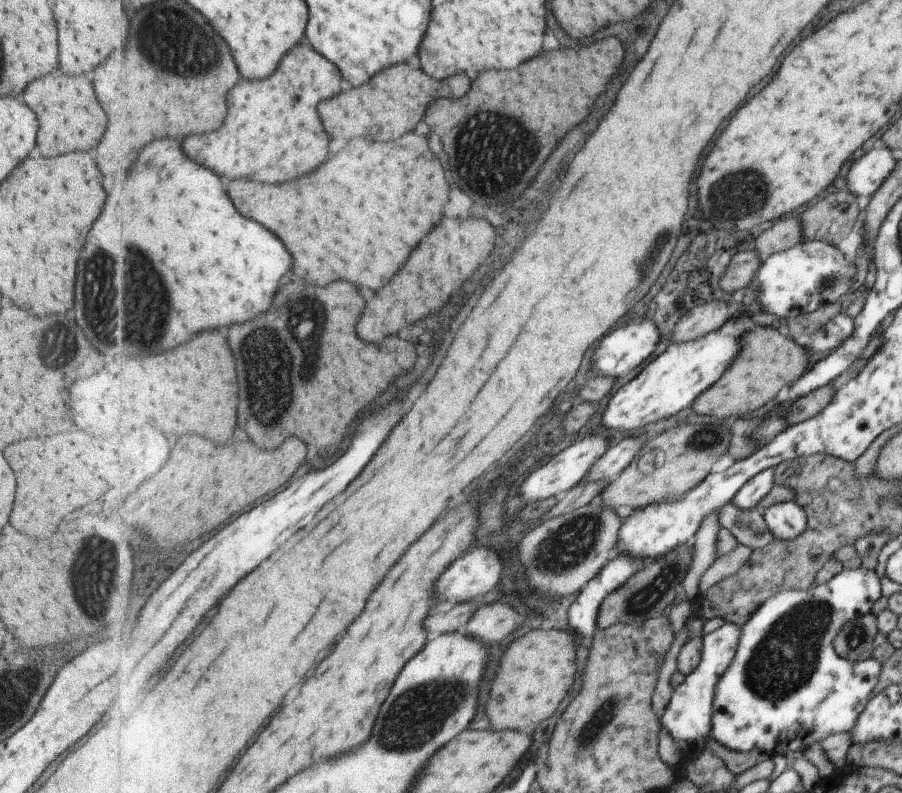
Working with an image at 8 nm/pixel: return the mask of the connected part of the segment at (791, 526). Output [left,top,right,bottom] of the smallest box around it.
[764,501,806,541]

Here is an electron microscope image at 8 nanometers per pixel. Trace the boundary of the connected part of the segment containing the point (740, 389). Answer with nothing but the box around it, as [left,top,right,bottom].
[693,327,807,420]

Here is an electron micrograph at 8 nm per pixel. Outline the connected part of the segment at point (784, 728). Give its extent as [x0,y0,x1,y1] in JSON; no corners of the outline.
[711,567,881,756]

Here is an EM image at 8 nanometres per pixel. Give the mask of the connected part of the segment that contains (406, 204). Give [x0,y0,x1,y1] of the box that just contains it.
[229,134,451,292]

